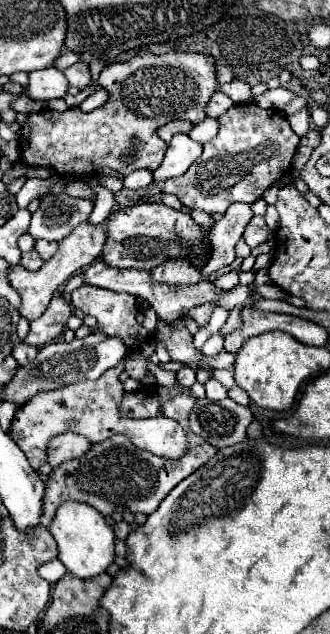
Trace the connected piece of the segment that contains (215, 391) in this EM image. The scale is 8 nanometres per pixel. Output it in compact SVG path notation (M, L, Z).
M208 378L206 382L204 382L204 388L206 388L206 398L210 398L212 402L218 402L218 400L224 400L226 396L228 396L228 392L226 392L226 388L220 384L220 382L216 382L214 378Z

